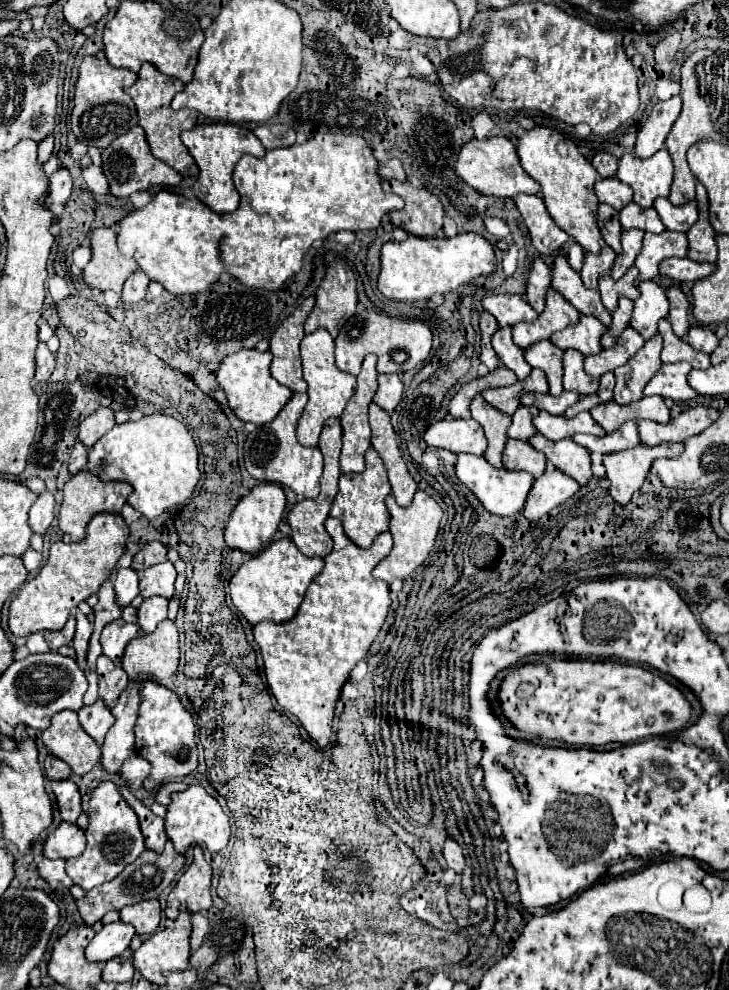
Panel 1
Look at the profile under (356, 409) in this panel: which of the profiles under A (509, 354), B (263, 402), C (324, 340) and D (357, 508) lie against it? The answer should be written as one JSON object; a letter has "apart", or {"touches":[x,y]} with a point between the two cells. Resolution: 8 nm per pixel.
{"A":"apart","B":"apart","C":{"touches":[350,399]},"D":{"touches":[364,464]}}

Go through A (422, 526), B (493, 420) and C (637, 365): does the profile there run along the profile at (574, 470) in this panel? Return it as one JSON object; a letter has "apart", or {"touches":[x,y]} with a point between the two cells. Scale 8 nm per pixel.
{"A":"apart","B":"apart","C":"apart"}

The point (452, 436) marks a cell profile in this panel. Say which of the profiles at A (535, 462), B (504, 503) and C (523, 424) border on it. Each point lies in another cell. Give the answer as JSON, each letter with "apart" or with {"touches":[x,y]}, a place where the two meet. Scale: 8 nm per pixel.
{"A":"apart","B":{"touches":[471,453]},"C":"apart"}

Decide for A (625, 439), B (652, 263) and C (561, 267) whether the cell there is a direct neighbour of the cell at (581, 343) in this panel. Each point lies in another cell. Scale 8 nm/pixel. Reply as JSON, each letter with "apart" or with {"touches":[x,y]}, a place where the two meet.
{"A":"apart","B":"apart","C":{"touches":[596,318]}}

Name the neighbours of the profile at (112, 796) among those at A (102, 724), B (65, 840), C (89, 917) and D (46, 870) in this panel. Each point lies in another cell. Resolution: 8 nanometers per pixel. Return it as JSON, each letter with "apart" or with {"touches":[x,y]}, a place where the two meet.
{"A":"apart","B":{"touches":[84,847]},"C":{"touches":[118,873]},"D":{"touches":[67,873]}}

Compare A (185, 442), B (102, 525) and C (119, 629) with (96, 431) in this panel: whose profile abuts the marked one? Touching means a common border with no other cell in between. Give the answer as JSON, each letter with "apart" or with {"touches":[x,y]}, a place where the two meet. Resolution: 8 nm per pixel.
{"A":{"touches":[103,435]},"B":"apart","C":"apart"}

